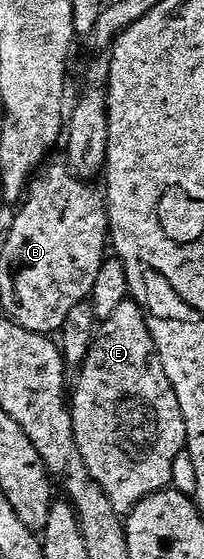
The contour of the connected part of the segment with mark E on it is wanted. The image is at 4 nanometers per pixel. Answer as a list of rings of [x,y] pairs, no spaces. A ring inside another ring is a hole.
[[[125,297],[113,305],[113,313],[102,316],[77,370],[79,376],[75,379],[75,388],[69,391],[75,444],[89,477],[97,481],[99,488],[109,497],[109,505],[113,505],[117,512],[126,513],[144,496],[170,484],[173,457],[184,450],[187,442],[177,393],[173,385],[169,385],[169,377],[165,377],[159,354],[155,352],[147,317],[134,299]]]

